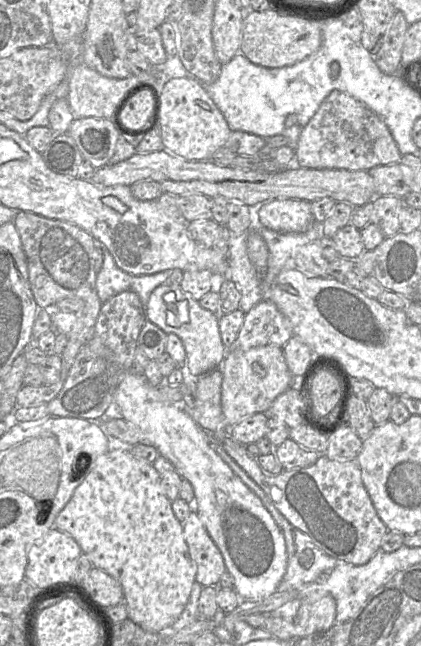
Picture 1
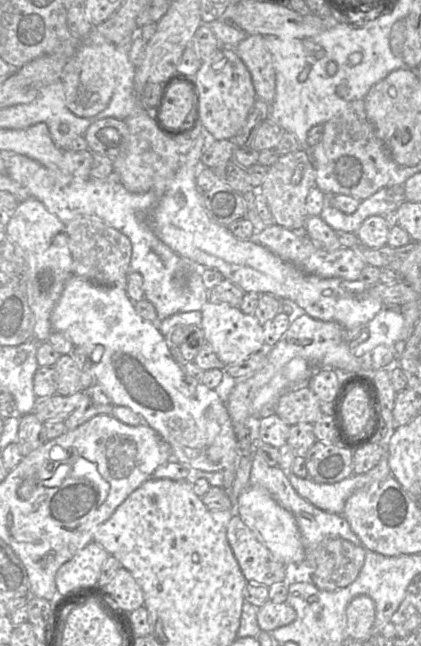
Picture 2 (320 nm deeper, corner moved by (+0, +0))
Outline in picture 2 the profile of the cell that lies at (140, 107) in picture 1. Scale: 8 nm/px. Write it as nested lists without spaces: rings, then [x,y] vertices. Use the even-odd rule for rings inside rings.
[[[176,82],[166,92],[159,119],[170,128],[180,129],[188,125],[194,113],[194,94],[192,88]]]

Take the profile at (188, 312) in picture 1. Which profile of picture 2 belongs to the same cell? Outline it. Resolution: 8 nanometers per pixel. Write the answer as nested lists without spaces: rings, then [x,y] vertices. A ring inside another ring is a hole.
[[[208,301],[200,310],[202,320],[200,327],[219,359],[228,366],[243,362],[251,354],[265,348],[263,324],[254,315],[244,313],[239,307],[229,303]]]

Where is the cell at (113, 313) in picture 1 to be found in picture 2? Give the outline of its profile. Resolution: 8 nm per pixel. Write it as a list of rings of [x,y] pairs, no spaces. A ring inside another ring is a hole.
[[[97,383],[86,389],[78,407],[64,421],[67,430],[74,430],[96,415],[112,415],[115,405]]]

